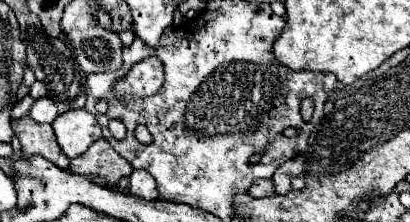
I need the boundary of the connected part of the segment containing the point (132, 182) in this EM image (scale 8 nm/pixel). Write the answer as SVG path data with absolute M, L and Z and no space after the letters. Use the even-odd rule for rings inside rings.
M133 171L129 177L129 193L143 199L157 199L157 185L147 171Z

